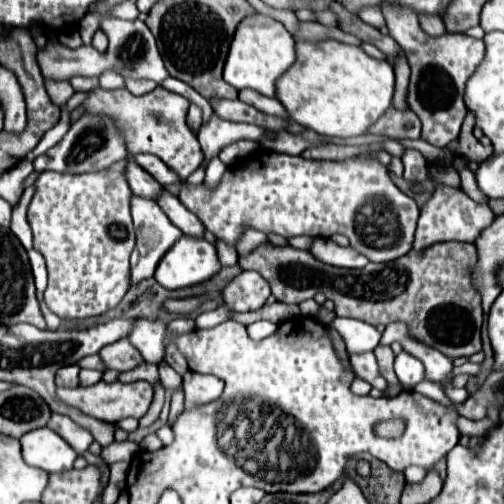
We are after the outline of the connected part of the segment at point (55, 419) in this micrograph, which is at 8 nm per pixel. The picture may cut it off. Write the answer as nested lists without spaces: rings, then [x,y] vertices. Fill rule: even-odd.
[[[52,413],[50,421],[48,421],[48,427],[52,431],[56,431],[76,453],[84,453],[88,449],[88,445],[94,441],[92,439],[92,433],[80,425],[76,425],[70,417],[66,415],[58,415],[58,413]]]

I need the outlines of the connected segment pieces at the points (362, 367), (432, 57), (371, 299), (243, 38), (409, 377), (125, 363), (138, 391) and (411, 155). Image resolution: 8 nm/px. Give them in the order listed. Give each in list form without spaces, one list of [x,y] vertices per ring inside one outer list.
[[[372,351],[368,353],[362,353],[362,355],[350,355],[350,363],[352,363],[352,369],[356,373],[356,377],[364,379],[366,383],[370,383],[374,389],[380,389],[384,391],[386,389],[386,379],[380,375],[378,371],[378,363],[376,363],[376,357]]]
[[[380,5],[380,11],[386,19],[390,35],[406,53],[412,69],[406,103],[422,121],[420,137],[442,149],[460,135],[460,127],[468,111],[464,105],[464,87],[468,77],[472,77],[472,73],[480,67],[480,61],[484,61],[484,39],[452,33],[430,37],[420,29],[416,13],[404,13],[404,9],[384,9],[384,5]]]
[[[270,243],[258,245],[248,255],[238,257],[238,265],[244,271],[258,271],[268,281],[272,295],[276,301],[286,305],[298,305],[304,299],[314,297],[318,291],[326,295],[326,299],[334,301],[334,313],[338,317],[352,317],[366,321],[370,325],[390,325],[392,321],[404,321],[408,325],[408,331],[416,341],[426,343],[440,353],[444,353],[450,359],[456,357],[470,357],[472,353],[478,353],[482,349],[480,341],[480,327],[482,327],[482,305],[480,305],[480,293],[474,287],[472,281],[472,269],[476,265],[476,247],[474,243],[436,243],[422,251],[410,251],[404,257],[392,261],[392,263],[368,263],[362,269],[340,269],[326,263],[320,263],[314,259],[308,251],[300,251],[294,247],[274,247]]]
[[[262,13],[244,17],[244,21],[240,21],[240,25],[236,27],[234,39],[230,43],[224,65],[224,81],[236,89],[254,89],[266,97],[274,97],[276,79],[294,63],[294,45],[294,37],[280,21]]]
[[[406,351],[396,355],[394,371],[396,371],[400,383],[404,385],[404,389],[408,389],[408,391],[412,391],[414,385],[418,385],[424,379],[422,363],[416,357],[412,357],[410,353],[406,353]]]
[[[120,339],[120,341],[100,349],[98,355],[100,355],[102,363],[106,365],[106,369],[116,369],[116,371],[130,371],[144,361],[140,351],[136,351],[136,347],[128,339]]]
[[[98,381],[92,387],[76,387],[76,389],[66,389],[66,387],[58,387],[58,397],[66,403],[72,405],[76,409],[80,409],[82,413],[104,421],[104,423],[118,423],[124,417],[144,417],[150,403],[152,403],[152,385],[148,381],[136,381],[136,383],[104,383]]]
[[[406,149],[404,157],[404,179],[410,183],[424,183],[428,179],[428,163],[420,151]]]

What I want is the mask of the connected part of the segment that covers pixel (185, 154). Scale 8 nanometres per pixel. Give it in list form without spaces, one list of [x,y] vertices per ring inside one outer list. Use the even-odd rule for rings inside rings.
[[[96,87],[88,93],[88,97],[82,103],[84,115],[100,115],[100,117],[112,117],[116,125],[120,125],[120,133],[124,133],[124,141],[128,145],[128,153],[152,153],[160,157],[172,171],[180,175],[182,181],[190,173],[194,173],[204,155],[198,145],[198,139],[192,135],[192,131],[186,125],[186,113],[190,107],[190,101],[178,93],[166,91],[164,87],[156,87],[154,91],[136,97],[128,89],[114,89],[106,91]]]

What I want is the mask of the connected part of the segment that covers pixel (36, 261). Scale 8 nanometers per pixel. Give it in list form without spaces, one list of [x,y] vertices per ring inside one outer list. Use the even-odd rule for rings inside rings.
[[[34,249],[28,251],[28,257],[30,257],[32,273],[34,273],[34,279],[36,279],[36,289],[40,293],[44,293],[44,289],[46,289],[46,263],[44,263],[44,257]]]

